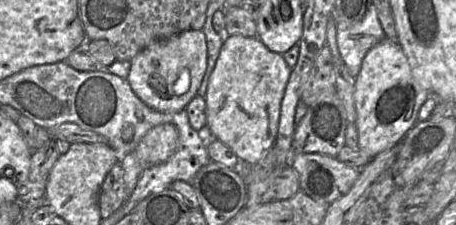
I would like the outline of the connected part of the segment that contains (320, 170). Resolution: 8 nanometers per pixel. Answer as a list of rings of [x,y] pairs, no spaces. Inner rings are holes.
[[[293,150],[293,168],[300,189],[317,201],[332,203],[345,195],[360,174],[360,168],[348,166],[336,158],[320,153]]]

